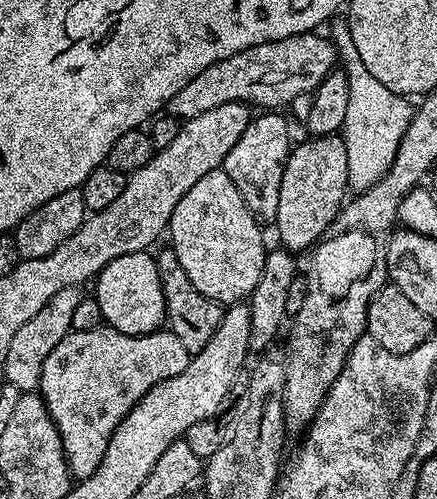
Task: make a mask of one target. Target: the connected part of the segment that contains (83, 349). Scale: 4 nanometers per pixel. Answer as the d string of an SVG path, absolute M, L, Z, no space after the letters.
M99 326L87 332L71 331L60 342L60 346L48 354L42 363L37 391L58 428L70 475L75 481L86 480L94 473L96 466L100 466L116 426L120 426L136 402L140 402L140 398L144 398L152 386L180 374L180 370L188 366L191 355L191 352L184 350L184 342L180 342L180 338L176 338L176 334L169 330L149 332L147 336L129 336L109 326Z

